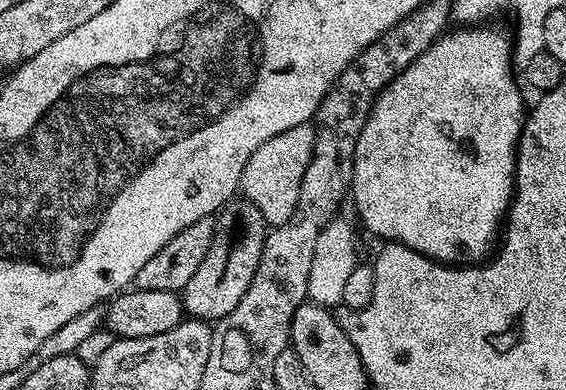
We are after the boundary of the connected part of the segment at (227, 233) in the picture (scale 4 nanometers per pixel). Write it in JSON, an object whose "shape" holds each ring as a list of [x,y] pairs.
{"shape":[[[235,198],[218,213],[218,224],[215,237],[211,243],[209,254],[205,254],[205,262],[197,266],[197,274],[189,278],[189,282],[181,293],[183,310],[188,317],[204,322],[218,322],[225,318],[245,298],[245,290],[253,282],[253,274],[257,274],[257,266],[261,262],[263,243],[269,231],[267,219],[245,198]]]}

